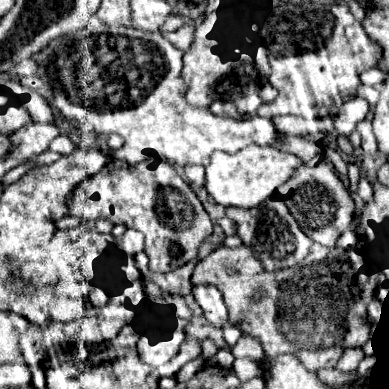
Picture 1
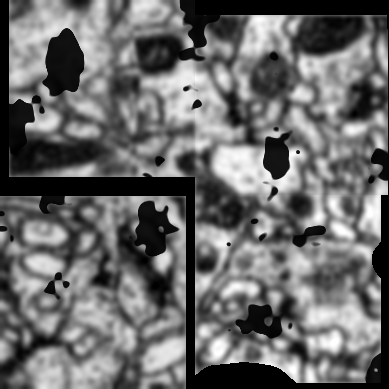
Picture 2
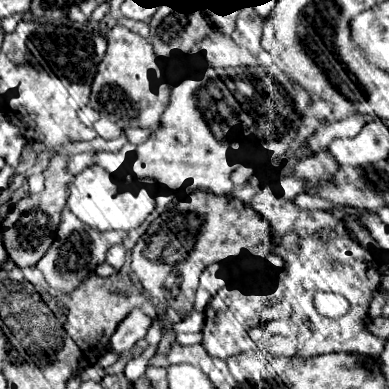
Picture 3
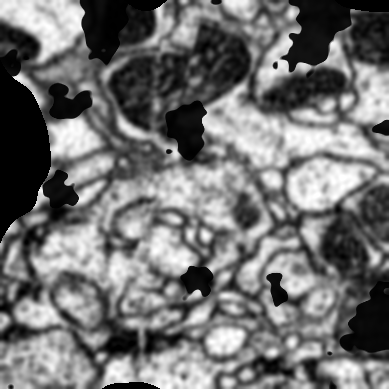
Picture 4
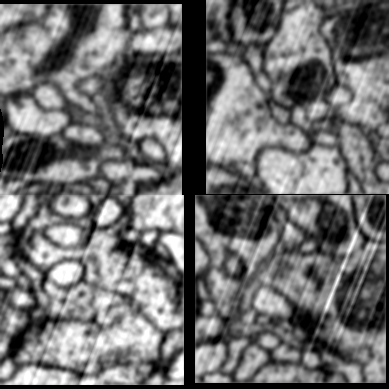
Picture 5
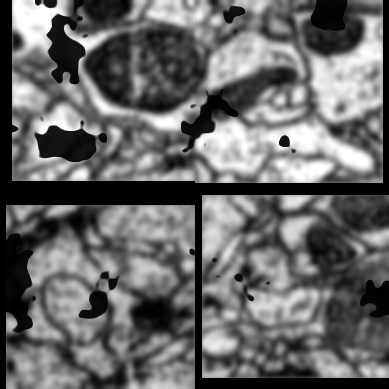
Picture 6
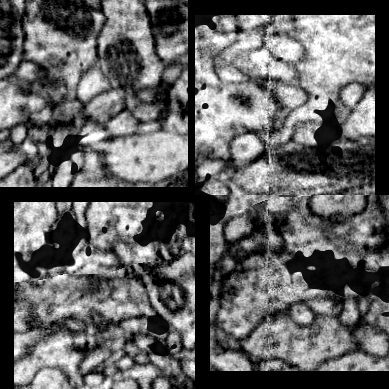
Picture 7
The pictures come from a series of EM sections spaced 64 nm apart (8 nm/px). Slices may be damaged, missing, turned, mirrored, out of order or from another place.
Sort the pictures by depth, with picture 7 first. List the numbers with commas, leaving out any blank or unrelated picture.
7, 2, 5, 3, 1, 4, 6

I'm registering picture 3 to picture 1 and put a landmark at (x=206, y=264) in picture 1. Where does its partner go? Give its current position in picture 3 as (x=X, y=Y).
(x=138, y=294)

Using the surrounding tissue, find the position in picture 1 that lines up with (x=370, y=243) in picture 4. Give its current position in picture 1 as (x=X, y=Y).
(x=302, y=236)

